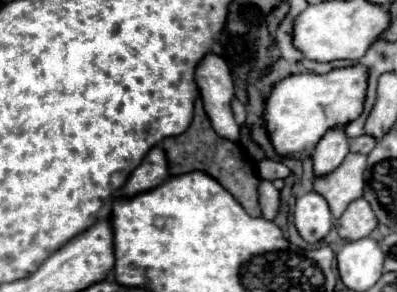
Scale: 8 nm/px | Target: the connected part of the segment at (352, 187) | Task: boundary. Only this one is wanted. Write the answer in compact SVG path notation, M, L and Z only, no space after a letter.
M349 152L337 170L321 178L315 178L315 184L313 184L315 192L327 200L335 220L341 218L345 208L353 200L361 198L363 172L365 172L365 156Z

